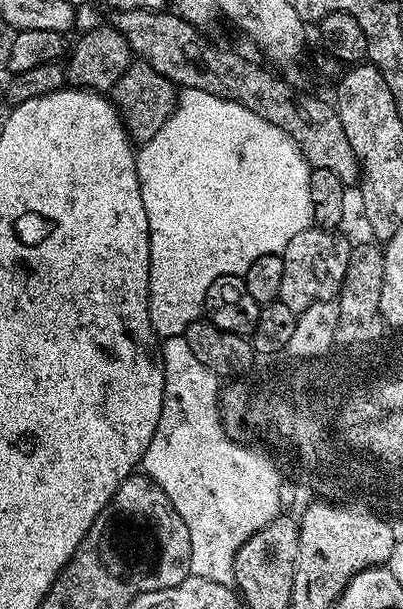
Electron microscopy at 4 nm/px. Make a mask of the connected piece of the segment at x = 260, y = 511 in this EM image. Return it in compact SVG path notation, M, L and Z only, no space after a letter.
M185 336L165 339L160 346L160 361L164 376L164 398L160 408L162 423L152 436L140 466L170 497L180 520L184 520L188 528L191 575L230 586L234 577L236 552L253 534L260 532L260 528L279 517L282 482L278 479L278 466L264 460L261 454L247 454L246 451L231 446L222 437L222 422L218 411L219 375L213 374L208 368L204 368L204 364L200 364L200 360L196 360L192 348L188 348Z

